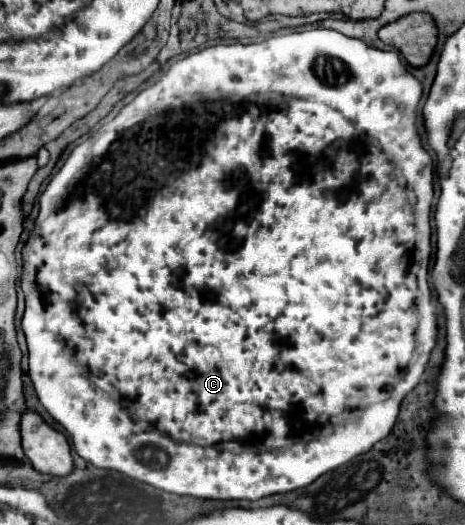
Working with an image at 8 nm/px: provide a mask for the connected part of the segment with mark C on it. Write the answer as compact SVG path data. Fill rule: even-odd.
M332 29L287 33L250 45L212 40L197 48L196 53L185 52L162 65L157 72L158 78L162 71L166 70L166 73L142 89L114 121L105 123L76 146L64 167L52 177L40 195L40 213L34 231L22 249L22 277L28 273L36 281L36 285L32 281L22 281L25 295L22 331L26 333L30 379L36 395L44 409L70 433L74 449L82 459L100 469L114 469L130 479L146 481L168 493L194 495L200 499L260 499L306 487L320 475L366 453L376 441L384 439L398 417L400 401L406 397L404 393L412 391L419 383L430 359L430 351L436 345L437 316L432 307L427 269L432 251L432 159L422 147L414 125L422 85L406 71L396 51L378 51L360 39L346 37ZM145 140L154 142L154 153L142 153ZM106 393L118 399L124 407L136 407L136 413L146 421L126 411L118 401L106 397Z

